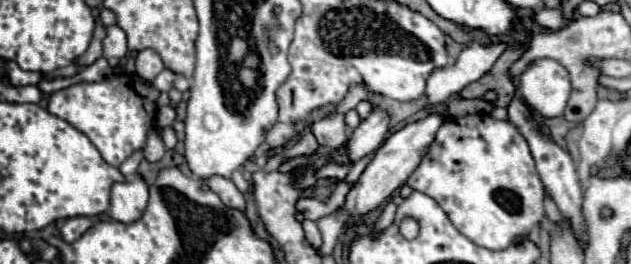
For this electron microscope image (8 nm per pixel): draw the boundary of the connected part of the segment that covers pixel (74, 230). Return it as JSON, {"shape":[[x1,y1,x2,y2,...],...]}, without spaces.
{"shape":[[72,217,72,219,66,219,62,229,60,229,60,235,66,243,72,243,76,237,80,237,84,231,88,231,92,227,92,219,88,217]]}

